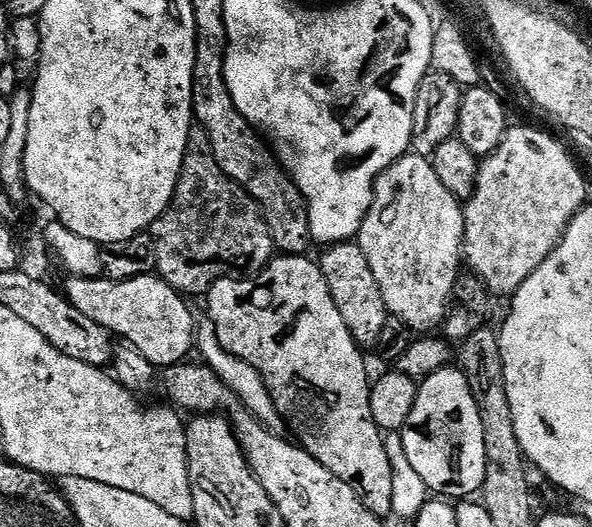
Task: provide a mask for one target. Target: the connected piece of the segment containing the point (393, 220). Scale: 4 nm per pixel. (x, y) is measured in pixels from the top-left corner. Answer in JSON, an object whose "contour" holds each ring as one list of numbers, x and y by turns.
{"contour":[[408,152,376,180,373,204,361,224,357,241,361,252,365,252,365,260,369,260,369,268,373,268,377,288,381,288,381,296,385,296,390,317,398,318,415,332,431,332,442,323,443,317,447,315,447,307,451,305,451,293,465,262,464,232,465,220,460,199,455,198,453,192,445,188,445,184,441,184,437,172,433,172,430,158]]}

